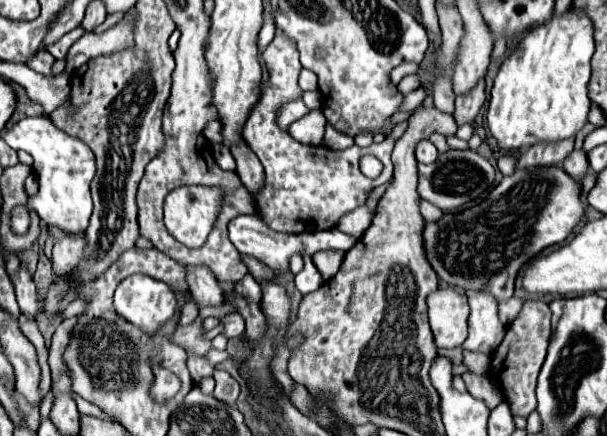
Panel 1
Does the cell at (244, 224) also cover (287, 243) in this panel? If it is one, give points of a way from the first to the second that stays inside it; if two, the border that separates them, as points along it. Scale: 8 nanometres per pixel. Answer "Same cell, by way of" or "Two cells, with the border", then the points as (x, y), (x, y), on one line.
Same cell, by way of (264, 229), (280, 241), (285, 249)

